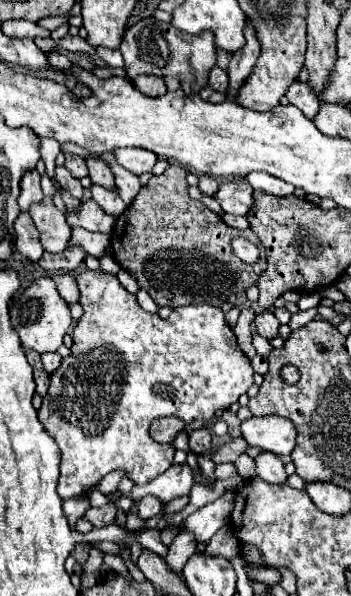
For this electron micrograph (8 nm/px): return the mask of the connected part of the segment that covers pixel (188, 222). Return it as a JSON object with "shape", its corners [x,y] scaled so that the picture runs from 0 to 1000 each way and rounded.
{"shape":[[[479,275],[462,295],[433,295],[433,302],[405,312],[387,336],[359,349],[359,356],[330,369],[319,393],[319,423],[353,453],[387,463],[399,483],[410,483],[450,513],[530,513],[530,510],[604,510],[632,513],[655,507],[667,513],[701,510],[701,487],[735,473],[758,450],[758,416],[741,413],[735,396],[724,396],[724,409],[746,419],[746,433],[729,443],[695,443],[655,416],[655,403],[672,396],[695,396],[718,403],[724,389],[655,383],[621,359],[593,352],[575,339],[547,336],[536,329],[530,285],[513,275]]]}

